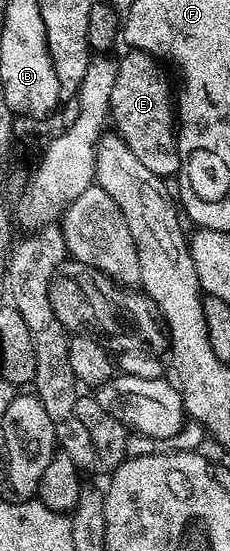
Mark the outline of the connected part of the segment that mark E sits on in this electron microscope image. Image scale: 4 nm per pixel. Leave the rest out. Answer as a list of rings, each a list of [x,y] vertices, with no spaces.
[[[132,49],[118,59],[116,83],[113,84],[110,121],[115,122],[114,129],[133,148],[133,154],[149,172],[164,180],[178,175],[181,170],[181,155],[177,137],[177,102],[171,98],[171,86],[167,83],[167,74],[158,66],[152,55],[139,49]]]

